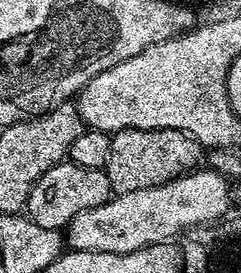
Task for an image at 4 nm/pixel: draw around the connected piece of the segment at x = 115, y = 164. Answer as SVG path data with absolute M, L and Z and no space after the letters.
M127 128L113 133L111 137L110 159L105 172L113 195L165 184L174 177L193 171L199 165L200 156L204 154L200 143L192 136L169 128Z

